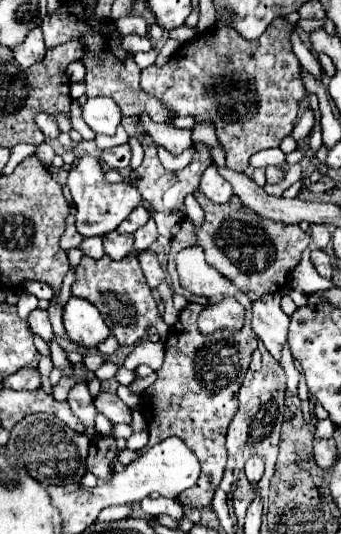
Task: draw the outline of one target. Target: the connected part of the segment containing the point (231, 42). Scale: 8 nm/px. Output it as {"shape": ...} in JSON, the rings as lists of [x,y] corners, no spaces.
{"shape":[[[279,17],[265,29],[259,39],[247,41],[233,27],[217,27],[199,33],[191,43],[181,45],[163,67],[147,67],[141,71],[141,89],[157,97],[175,115],[193,115],[197,121],[211,119],[217,129],[217,139],[225,147],[227,167],[233,171],[245,171],[247,161],[261,149],[279,147],[297,121],[299,103],[307,89],[301,79],[301,63],[291,47],[293,25]]]}

